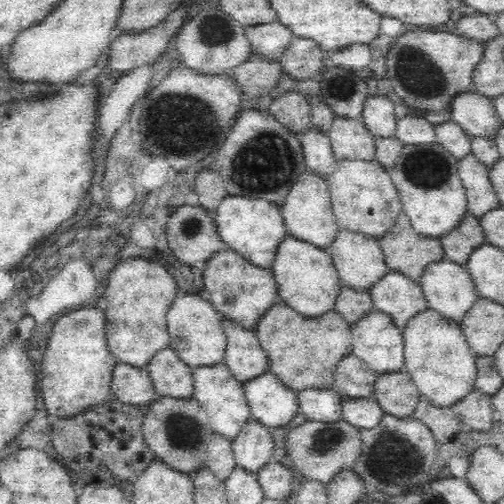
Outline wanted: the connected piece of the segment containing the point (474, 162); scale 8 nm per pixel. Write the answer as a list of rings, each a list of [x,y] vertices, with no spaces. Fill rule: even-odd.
[[[471,152],[457,159],[457,173],[464,187],[466,208],[477,217],[487,210],[500,206],[488,180],[487,167]]]

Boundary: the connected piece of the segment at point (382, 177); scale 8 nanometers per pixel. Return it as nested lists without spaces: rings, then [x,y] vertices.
[[[376,160],[366,162],[335,161],[335,166],[326,179],[331,196],[331,207],[340,229],[352,230],[378,238],[389,230],[396,217],[403,212],[398,191],[389,172]]]

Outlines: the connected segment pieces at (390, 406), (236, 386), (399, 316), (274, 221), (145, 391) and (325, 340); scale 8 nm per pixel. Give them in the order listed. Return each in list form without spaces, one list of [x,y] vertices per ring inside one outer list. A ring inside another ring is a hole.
[[[406,370],[377,373],[373,382],[372,396],[383,412],[398,418],[410,416],[420,395]]]
[[[222,361],[212,366],[193,367],[191,371],[192,397],[206,411],[213,431],[230,440],[234,439],[246,419],[251,416],[249,404],[242,390],[243,381],[236,380]]]
[[[388,270],[374,282],[368,293],[374,310],[389,314],[399,329],[403,329],[410,318],[427,307],[419,283],[394,270]]]
[[[227,194],[211,215],[221,240],[226,242],[230,249],[242,255],[251,265],[263,269],[269,268],[274,260],[278,244],[288,236],[279,205],[264,199]]]
[[[116,362],[110,378],[111,397],[126,404],[150,404],[158,394],[144,367],[135,367]]]
[[[276,302],[258,318],[252,329],[258,343],[266,351],[267,371],[270,371],[282,384],[293,390],[334,389],[332,380],[338,361],[350,354],[352,326],[334,308],[317,317],[305,317],[290,310],[284,302]]]

